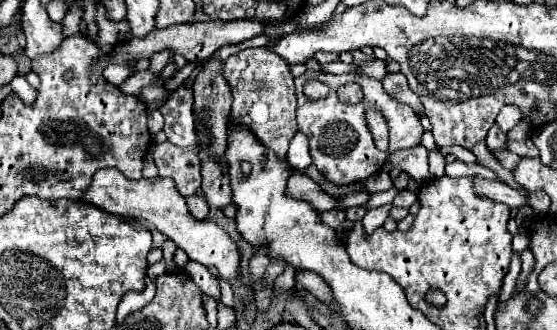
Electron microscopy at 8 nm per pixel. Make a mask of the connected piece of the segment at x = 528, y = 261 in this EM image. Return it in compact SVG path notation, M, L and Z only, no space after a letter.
M527 248L525 251L521 253L521 261L522 261L522 271L517 279L515 288L516 292L524 291L528 276L535 264L535 258L529 248Z

